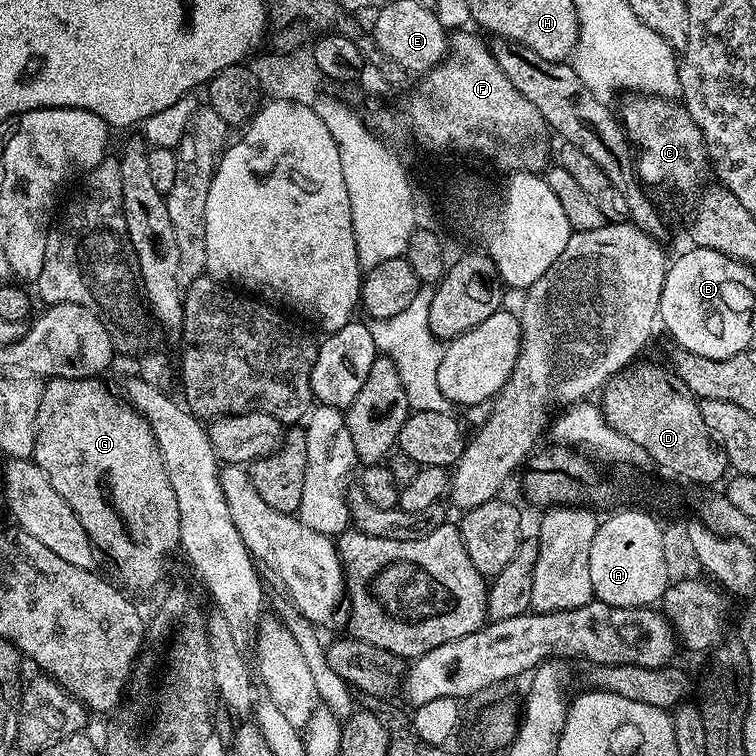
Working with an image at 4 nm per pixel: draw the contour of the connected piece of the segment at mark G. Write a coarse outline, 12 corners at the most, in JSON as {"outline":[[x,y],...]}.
{"outline":[[52,378],[34,459],[123,587],[159,586],[178,498],[100,378]]}

